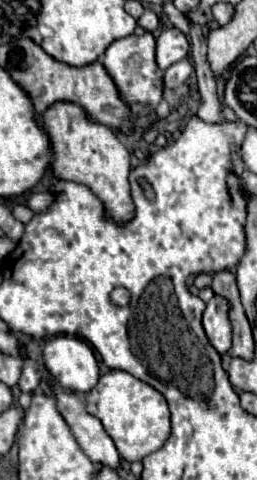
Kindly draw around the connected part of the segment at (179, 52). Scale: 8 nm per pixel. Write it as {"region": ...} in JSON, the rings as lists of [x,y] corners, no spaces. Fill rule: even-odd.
{"region":[[[177,28],[163,30],[157,38],[157,64],[161,70],[167,70],[171,64],[189,56],[189,40]]]}

